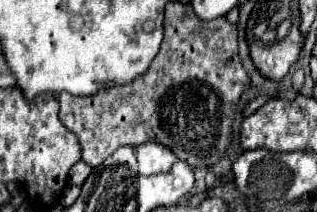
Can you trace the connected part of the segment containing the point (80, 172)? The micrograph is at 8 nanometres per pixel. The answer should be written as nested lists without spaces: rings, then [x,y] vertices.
[[[77,161],[77,165],[69,171],[69,183],[71,185],[83,185],[83,181],[87,179],[89,173],[91,173],[91,167],[83,161]]]

